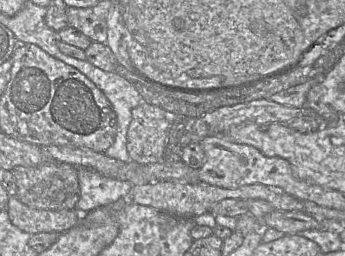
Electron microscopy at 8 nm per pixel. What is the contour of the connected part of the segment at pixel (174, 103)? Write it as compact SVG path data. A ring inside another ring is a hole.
M322 57L312 65L304 65L283 76L261 82L250 87L233 88L219 92L209 92L205 90L195 90L195 92L173 92L165 88L155 86L145 82L140 76L130 72L122 65L118 64L116 74L131 83L142 97L143 102L162 108L173 117L186 117L186 119L196 119L217 108L234 106L248 103L254 100L270 99L272 95L293 86L305 83L309 79L320 79L327 71L324 71L324 59Z

